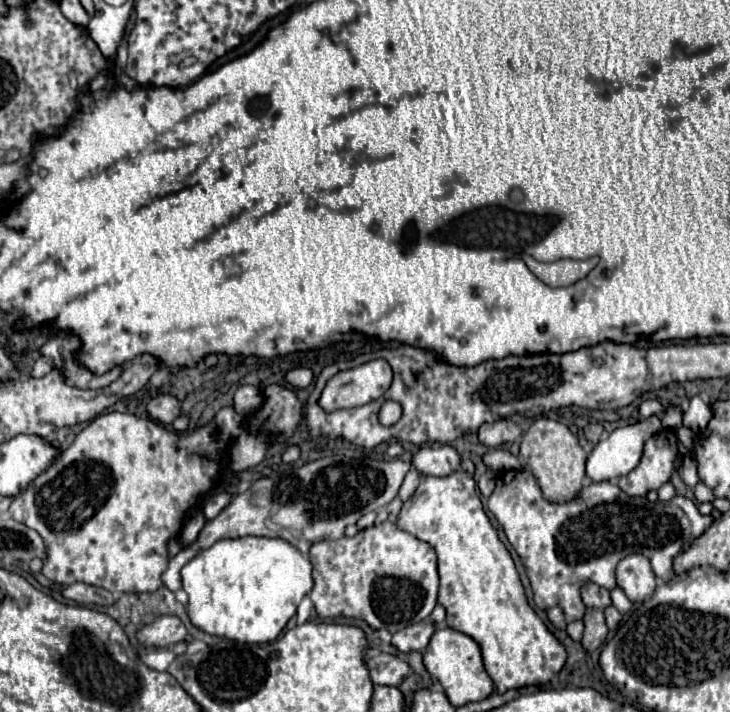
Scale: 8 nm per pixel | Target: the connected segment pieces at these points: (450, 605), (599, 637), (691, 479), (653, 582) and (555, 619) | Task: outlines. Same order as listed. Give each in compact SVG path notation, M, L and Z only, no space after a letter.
M457 470L445 478L427 476L415 490L411 504L403 504L397 516L397 526L405 532L415 534L419 540L429 542L435 548L441 578L437 602L447 610L447 626L473 636L473 640L481 644L485 670L489 672L499 694L507 692L509 688L549 684L551 678L557 676L557 672L565 664L567 652L561 642L547 630L543 620L533 612L533 608L529 608L513 558L499 540L497 530L491 526L475 492L475 480L467 472Z
M589 608L589 610L585 612L583 622L585 622L585 634L583 634L581 644L583 644L583 648L585 648L587 652L593 652L593 650L599 648L599 646L605 642L605 638L607 638L607 632L609 632L609 630L607 630L607 624L605 624L605 616L603 616L601 610Z
M689 456L683 460L681 478L683 478L683 482L685 482L689 488L693 488L693 486L699 482L699 476L697 476L697 470L695 470L695 460L689 458Z
M627 556L617 564L617 586L631 602L649 598L657 588L657 578L645 556Z
M551 608L551 610L547 612L547 618L549 618L549 622L551 622L555 628L559 628L559 630L565 630L565 628L567 628L565 614L563 614L561 608Z

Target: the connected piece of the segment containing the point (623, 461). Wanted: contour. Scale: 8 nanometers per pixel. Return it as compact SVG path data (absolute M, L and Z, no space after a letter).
M649 416L649 418L643 418L635 424L629 424L629 426L623 426L623 428L615 428L611 434L603 436L597 446L593 448L593 452L589 454L587 458L587 476L593 480L593 482L603 482L603 480L617 480L625 474L629 474L641 460L641 454L643 454L643 444L649 436L653 436L653 432L657 432L661 428L661 420L657 416Z

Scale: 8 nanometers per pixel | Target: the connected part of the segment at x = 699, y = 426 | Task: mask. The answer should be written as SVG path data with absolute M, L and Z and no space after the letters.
M699 396L691 398L689 410L683 414L683 426L691 428L695 434L701 434L711 420L711 406L705 404Z

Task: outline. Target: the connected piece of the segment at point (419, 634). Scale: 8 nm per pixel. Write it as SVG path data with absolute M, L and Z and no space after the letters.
M423 620L419 624L407 626L399 632L395 632L391 636L391 644L399 650L399 652L423 652L431 634L435 632L435 624L429 620Z

